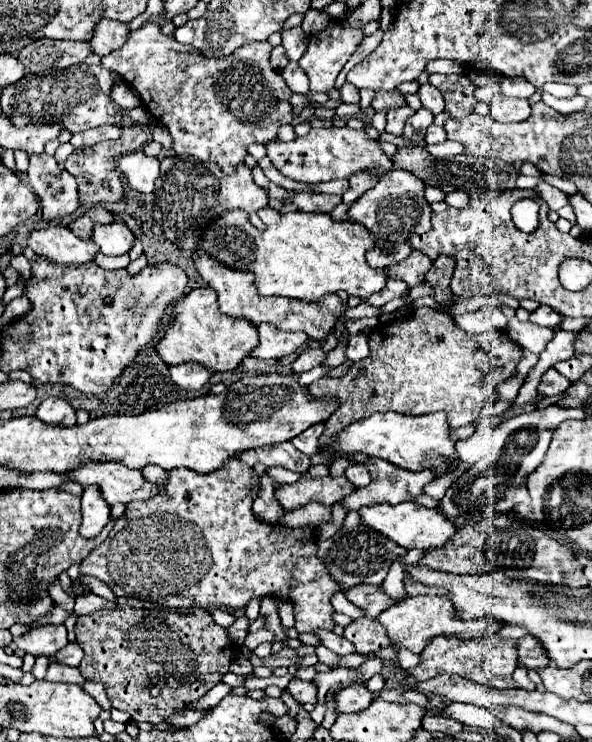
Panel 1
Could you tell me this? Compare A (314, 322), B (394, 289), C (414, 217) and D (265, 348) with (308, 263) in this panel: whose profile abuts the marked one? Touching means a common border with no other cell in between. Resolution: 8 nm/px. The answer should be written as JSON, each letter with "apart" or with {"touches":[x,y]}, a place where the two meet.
{"A":{"touches":[256,286]},"B":{"touches":[377,291]},"C":{"touches":[364,226]},"D":"apart"}

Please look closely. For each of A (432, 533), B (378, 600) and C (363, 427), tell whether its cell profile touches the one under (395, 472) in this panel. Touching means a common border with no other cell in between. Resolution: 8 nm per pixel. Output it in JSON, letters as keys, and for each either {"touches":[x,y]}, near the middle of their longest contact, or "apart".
{"A":{"touches":[384,502]},"B":"apart","C":{"touches":[393,463]}}

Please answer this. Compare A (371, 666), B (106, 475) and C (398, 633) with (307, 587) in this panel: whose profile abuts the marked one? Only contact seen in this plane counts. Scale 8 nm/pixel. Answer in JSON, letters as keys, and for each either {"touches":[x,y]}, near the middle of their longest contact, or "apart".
{"A":"apart","B":{"touches":[146,498]},"C":"apart"}

